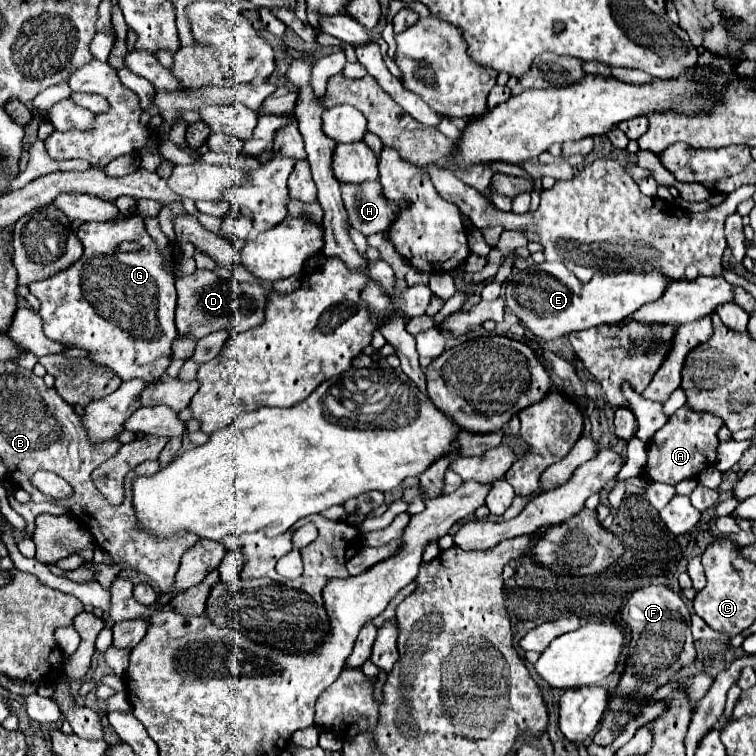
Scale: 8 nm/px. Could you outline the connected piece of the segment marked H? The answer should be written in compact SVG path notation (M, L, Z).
M380 180L364 184L340 184L342 202L348 210L348 224L364 236L384 232L400 212L398 202L388 200Z

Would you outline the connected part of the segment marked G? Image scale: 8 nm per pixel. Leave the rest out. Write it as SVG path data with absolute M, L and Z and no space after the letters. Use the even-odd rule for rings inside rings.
M134 214L124 218L122 222L88 222L80 226L80 242L84 246L82 258L72 264L68 270L50 276L48 280L32 282L28 288L38 298L40 310L38 314L44 320L44 334L50 340L62 342L66 346L76 346L88 350L88 356L104 366L110 366L122 380L144 380L156 382L164 376L170 360L172 360L172 342L178 338L174 326L174 310L176 310L176 288L174 276L164 268L162 256L156 250L154 240L146 232L144 220ZM134 240L142 244L140 252L120 254L116 246L120 242Z

